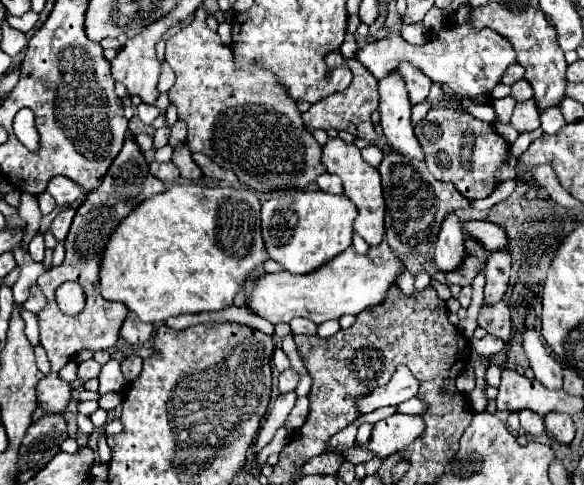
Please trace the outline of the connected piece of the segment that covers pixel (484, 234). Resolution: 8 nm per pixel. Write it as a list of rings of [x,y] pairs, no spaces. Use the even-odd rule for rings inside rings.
[[[472,220],[468,222],[468,232],[472,232],[472,236],[476,236],[476,240],[480,240],[480,244],[484,244],[484,248],[490,252],[508,248],[508,234],[500,224],[488,220]]]

